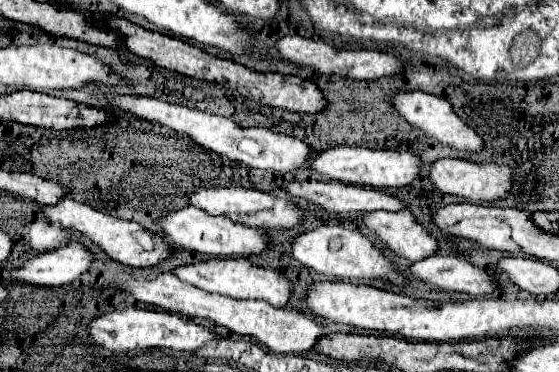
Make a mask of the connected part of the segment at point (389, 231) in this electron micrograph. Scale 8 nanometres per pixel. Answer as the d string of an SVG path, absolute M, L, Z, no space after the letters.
M407 209L397 213L361 213L361 225L373 231L377 239L397 257L419 261L429 255L435 255L437 251L437 241L431 235L427 235L427 231L415 221L415 217Z

